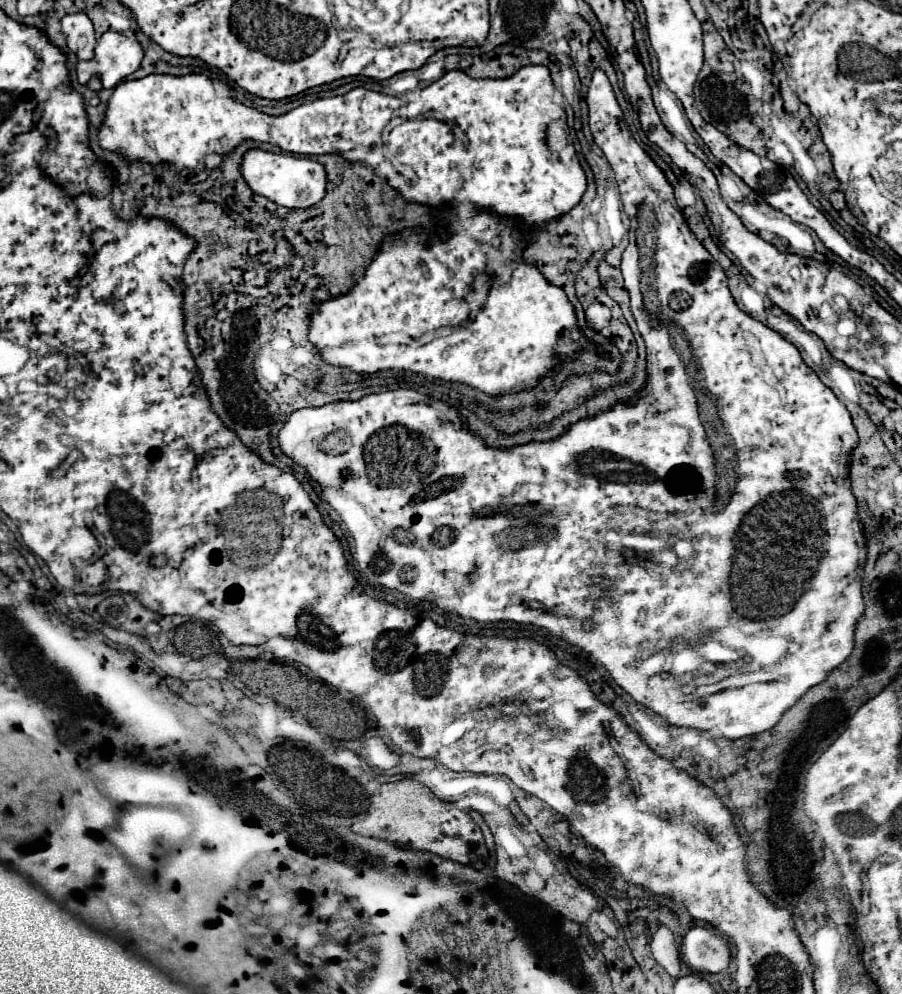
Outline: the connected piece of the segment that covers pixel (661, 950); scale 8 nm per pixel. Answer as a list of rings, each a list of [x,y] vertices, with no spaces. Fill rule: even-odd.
[[[659,925],[659,929],[653,933],[651,953],[657,961],[657,965],[661,965],[671,977],[679,975],[679,967],[681,967],[679,949],[675,945],[675,937],[673,937],[673,931],[669,927]]]

